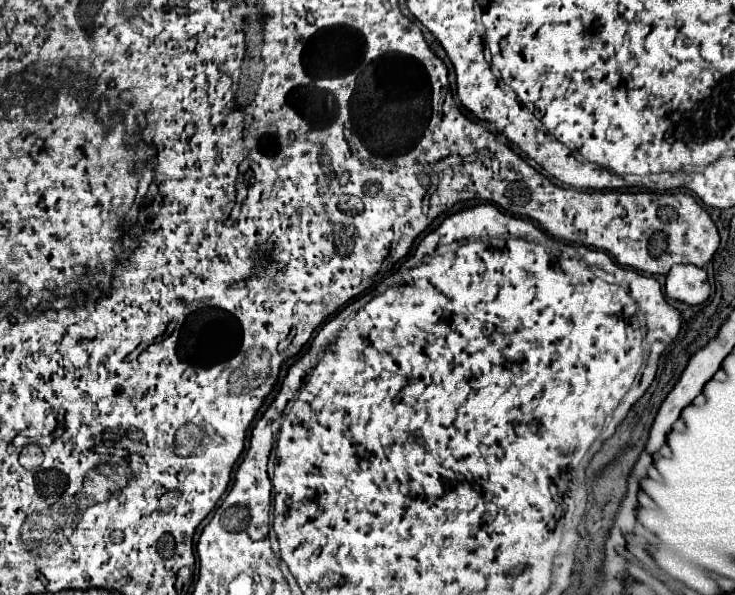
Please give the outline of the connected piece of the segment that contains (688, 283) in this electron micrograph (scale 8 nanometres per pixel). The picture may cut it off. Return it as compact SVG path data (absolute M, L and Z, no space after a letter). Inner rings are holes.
M675 265L667 273L665 295L671 301L679 301L685 305L701 305L709 299L711 287L707 281L707 273L695 265Z

